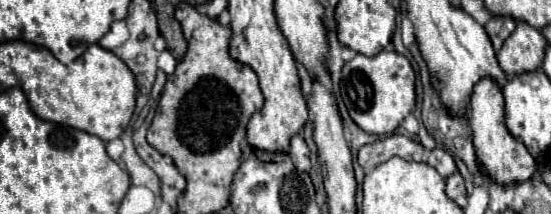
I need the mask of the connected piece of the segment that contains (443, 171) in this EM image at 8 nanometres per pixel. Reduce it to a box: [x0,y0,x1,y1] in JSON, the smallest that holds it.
[429,148,457,178]

